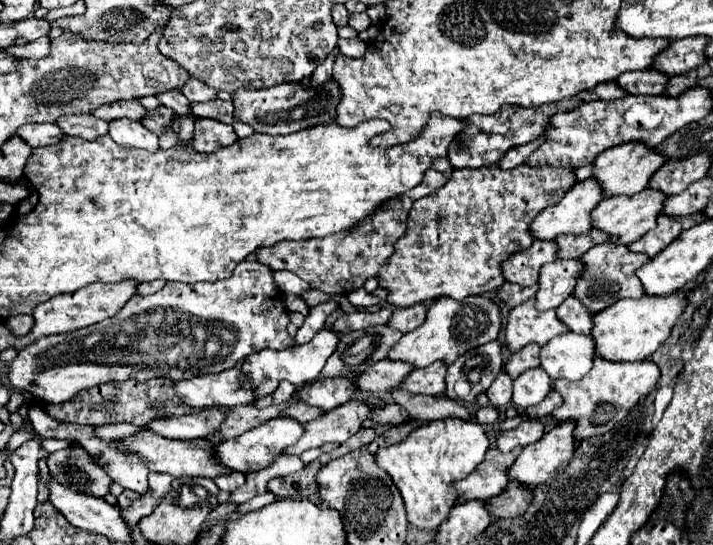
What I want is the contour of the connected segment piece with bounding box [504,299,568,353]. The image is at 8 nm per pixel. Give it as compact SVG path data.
M534 299L514 307L508 313L508 323L504 327L504 341L510 353L520 351L528 343L544 345L552 337L566 333L568 329L556 317L556 311L538 311Z

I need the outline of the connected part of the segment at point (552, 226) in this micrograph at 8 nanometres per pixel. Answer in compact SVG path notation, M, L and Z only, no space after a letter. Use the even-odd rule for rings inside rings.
M586 179L576 183L566 191L566 195L546 207L538 217L530 223L530 233L534 239L552 241L556 235L584 235L590 231L590 211L602 201L600 185L594 179Z

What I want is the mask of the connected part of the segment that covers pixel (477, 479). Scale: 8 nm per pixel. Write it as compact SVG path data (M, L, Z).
M520 447L510 453L490 449L486 459L464 481L454 483L454 489L458 491L458 503L488 501L490 497L500 495L508 485L506 471L516 461L520 451Z

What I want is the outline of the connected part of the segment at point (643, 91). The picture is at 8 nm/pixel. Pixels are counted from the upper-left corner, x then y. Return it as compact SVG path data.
M654 69L630 71L618 75L616 83L630 95L662 95L668 77Z

